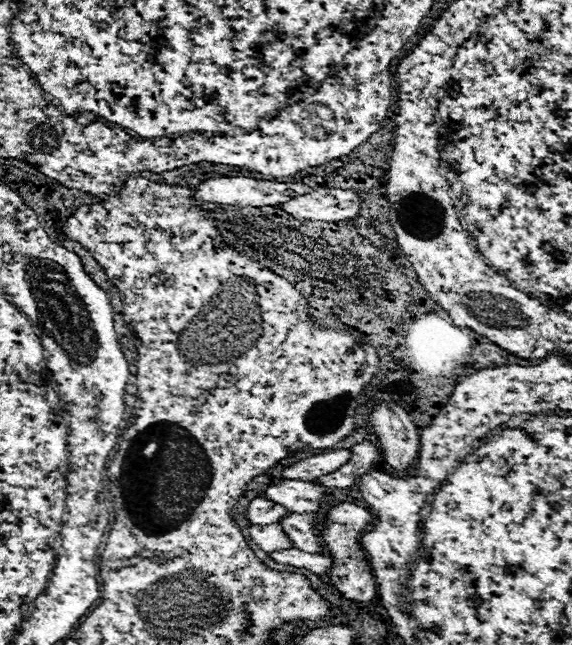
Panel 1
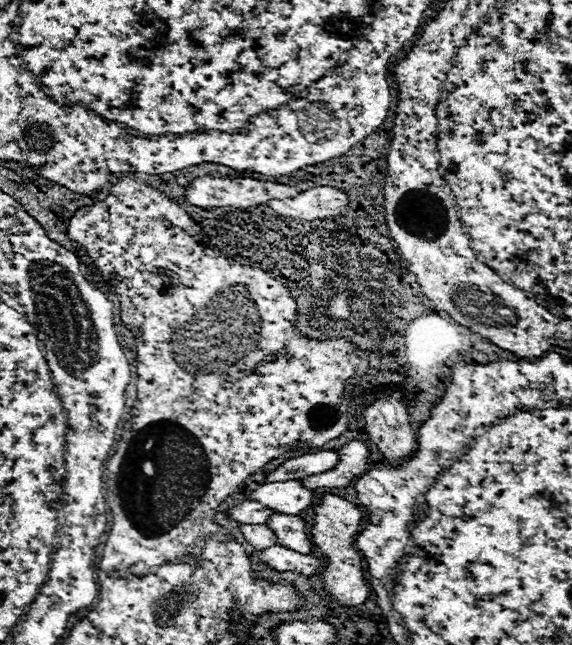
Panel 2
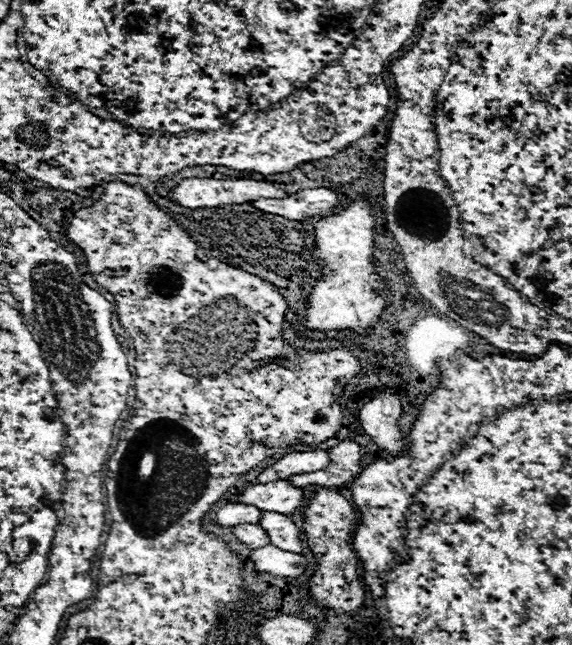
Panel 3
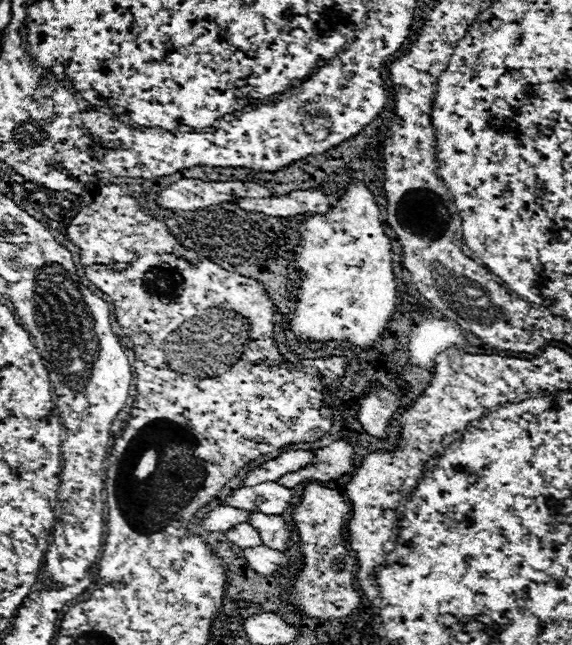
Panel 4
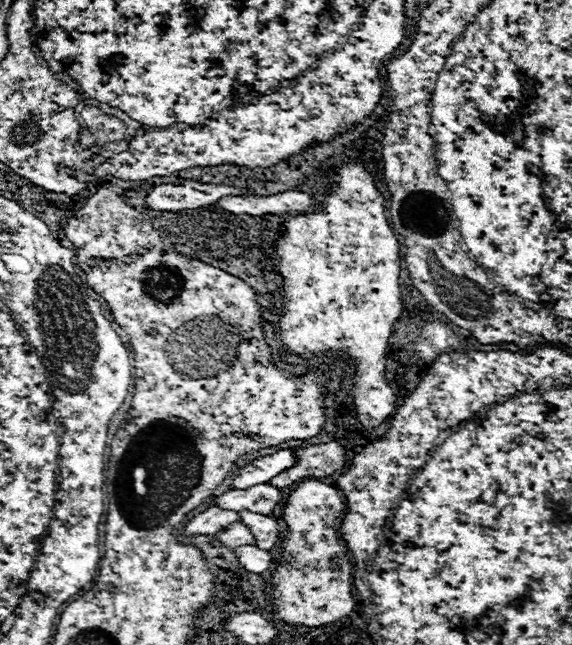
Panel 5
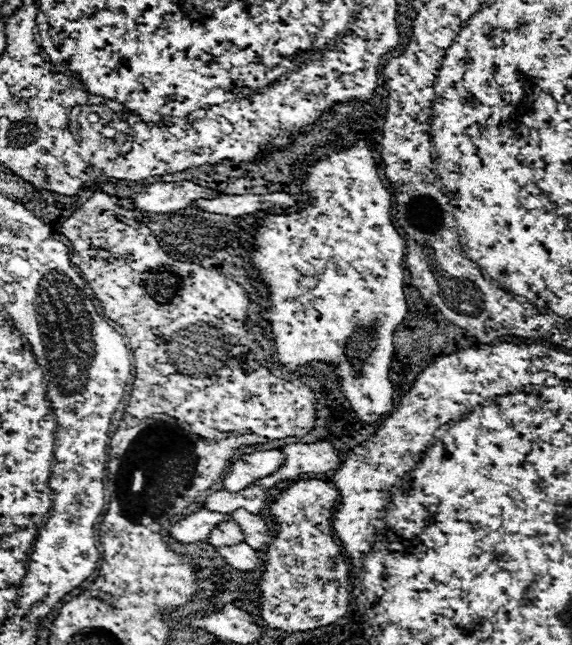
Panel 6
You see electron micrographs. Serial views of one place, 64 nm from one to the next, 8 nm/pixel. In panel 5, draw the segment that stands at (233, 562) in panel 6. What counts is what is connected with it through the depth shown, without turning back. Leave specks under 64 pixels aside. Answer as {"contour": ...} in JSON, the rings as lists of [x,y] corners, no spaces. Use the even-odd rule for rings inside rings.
{"contour":[[[238,546],[232,552],[234,552],[236,560],[242,564],[242,568],[248,572],[254,572],[254,574],[264,574],[270,568],[270,564],[274,562],[272,552],[260,550],[256,546]]]}

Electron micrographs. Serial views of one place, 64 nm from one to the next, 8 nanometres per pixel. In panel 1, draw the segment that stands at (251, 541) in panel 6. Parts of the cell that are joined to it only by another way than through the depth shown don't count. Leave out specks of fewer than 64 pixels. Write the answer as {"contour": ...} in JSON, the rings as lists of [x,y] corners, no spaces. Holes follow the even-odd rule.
{"contour":[[[288,514],[278,522],[288,536],[288,540],[294,544],[294,548],[302,552],[322,552],[322,544],[318,540],[318,530],[316,530],[316,520],[312,514]]]}

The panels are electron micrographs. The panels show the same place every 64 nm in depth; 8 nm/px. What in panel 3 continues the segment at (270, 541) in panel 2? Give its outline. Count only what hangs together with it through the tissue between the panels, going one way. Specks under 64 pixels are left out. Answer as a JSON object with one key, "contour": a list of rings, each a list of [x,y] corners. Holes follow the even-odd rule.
{"contour":[[[240,524],[240,526],[234,526],[232,528],[232,534],[248,548],[260,548],[260,546],[266,546],[268,544],[268,536],[266,532],[258,526],[258,524]]]}

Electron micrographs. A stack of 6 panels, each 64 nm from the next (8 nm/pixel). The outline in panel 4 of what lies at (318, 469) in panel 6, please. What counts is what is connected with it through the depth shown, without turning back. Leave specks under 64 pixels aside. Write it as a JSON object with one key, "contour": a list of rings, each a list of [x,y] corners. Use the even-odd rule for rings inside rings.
{"contour":[[[336,440],[324,448],[314,450],[314,456],[314,464],[304,466],[298,472],[284,474],[276,482],[286,488],[294,488],[306,482],[332,482],[354,470],[354,450],[344,440]]]}

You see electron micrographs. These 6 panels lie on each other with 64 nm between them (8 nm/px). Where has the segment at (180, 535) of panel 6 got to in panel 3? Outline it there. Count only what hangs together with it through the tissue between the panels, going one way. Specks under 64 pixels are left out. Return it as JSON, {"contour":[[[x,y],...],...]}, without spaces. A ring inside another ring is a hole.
{"contour":[[[226,504],[214,514],[214,522],[218,526],[238,526],[238,524],[258,524],[260,520],[258,508],[250,508],[246,504]]]}

